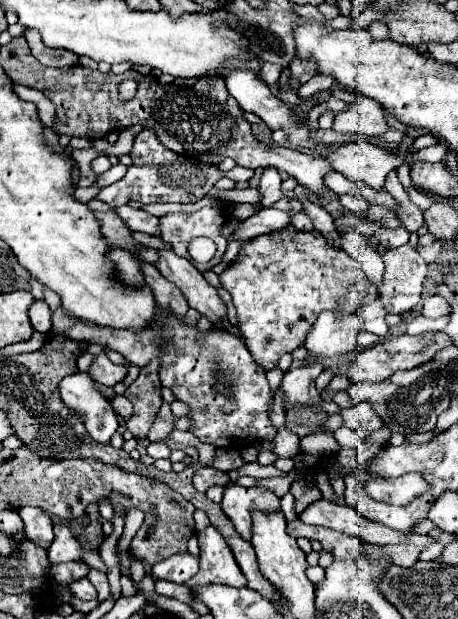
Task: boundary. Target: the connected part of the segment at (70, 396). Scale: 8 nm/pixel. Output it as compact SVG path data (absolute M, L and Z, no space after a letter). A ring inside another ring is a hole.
M75 373L75 375L69 375L65 377L61 383L59 383L59 389L61 389L61 397L63 397L63 403L69 405L69 409L77 411L91 435L93 441L97 443L109 443L111 435L117 431L117 415L111 407L109 401L103 399L103 395L93 387L93 379L89 377L89 373Z

